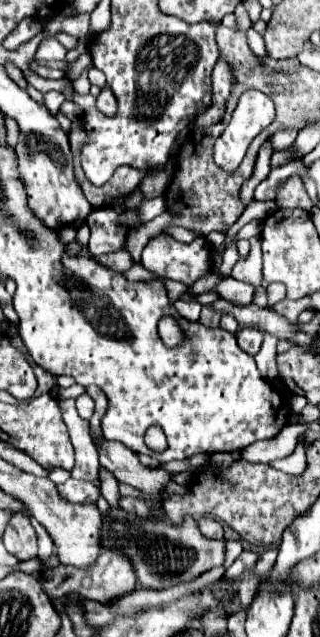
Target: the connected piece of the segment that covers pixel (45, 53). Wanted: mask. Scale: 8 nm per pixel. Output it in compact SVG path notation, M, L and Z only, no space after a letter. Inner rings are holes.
M42 43L38 47L38 53L36 53L36 59L64 59L66 57L66 49L60 45L60 43Z

